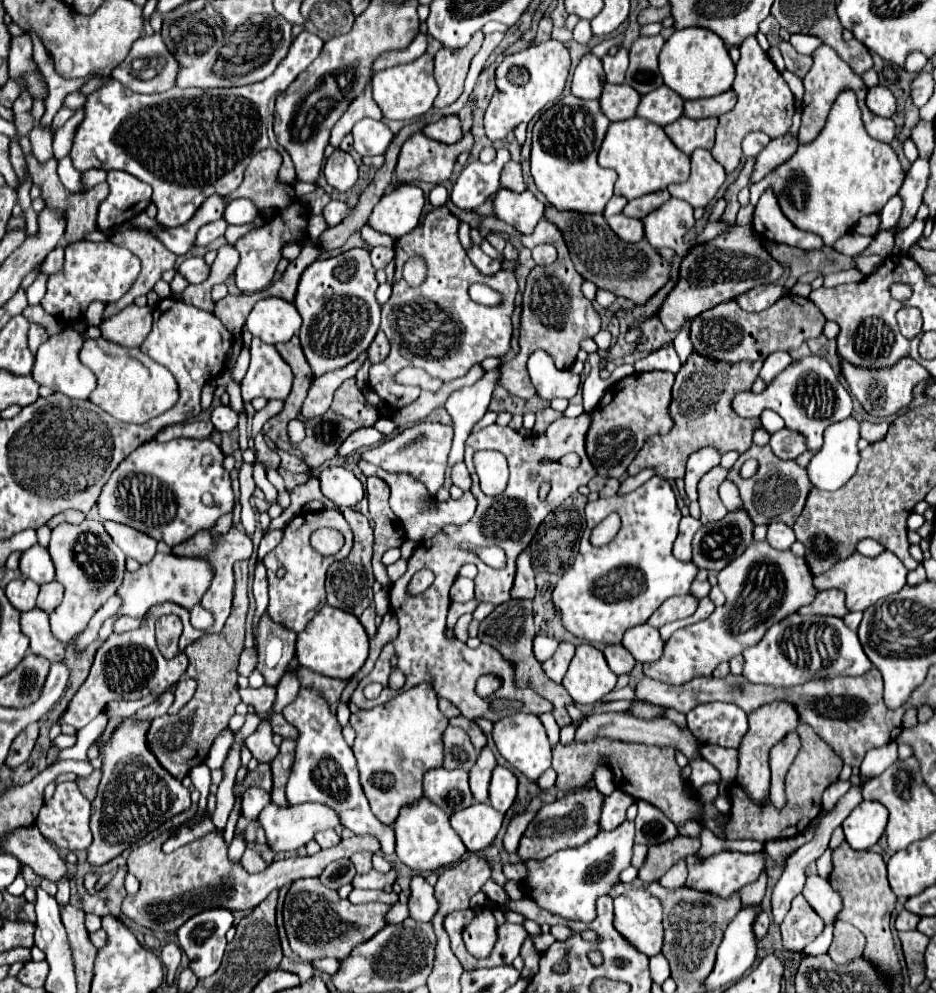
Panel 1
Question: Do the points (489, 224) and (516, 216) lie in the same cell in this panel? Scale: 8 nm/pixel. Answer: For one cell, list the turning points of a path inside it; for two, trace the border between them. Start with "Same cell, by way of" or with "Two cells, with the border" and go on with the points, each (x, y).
Two cells, with the border (494, 216), (514, 226), (521, 234), (528, 235), (533, 233), (535, 226), (543, 218)

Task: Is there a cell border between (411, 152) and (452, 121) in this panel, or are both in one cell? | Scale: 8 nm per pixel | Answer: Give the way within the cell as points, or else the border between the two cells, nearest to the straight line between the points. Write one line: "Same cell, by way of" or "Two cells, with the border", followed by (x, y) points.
Two cells, with the border (422, 131), (425, 136), (448, 145), (460, 142), (464, 135)

